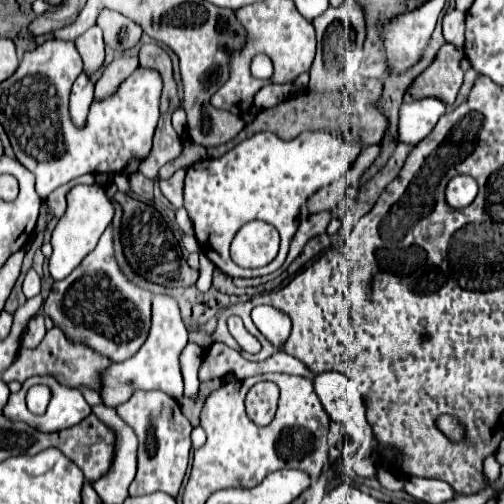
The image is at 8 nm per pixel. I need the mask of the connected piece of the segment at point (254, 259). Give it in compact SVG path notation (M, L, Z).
M262 221L246 223L232 239L230 254L241 267L262 267L278 253L278 233Z

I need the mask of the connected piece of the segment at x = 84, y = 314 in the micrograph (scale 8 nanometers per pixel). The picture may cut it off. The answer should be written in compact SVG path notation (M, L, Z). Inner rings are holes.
M108 227L96 249L62 281L52 285L44 303L44 313L58 325L68 339L84 341L88 347L108 355L112 361L124 361L138 353L148 337L152 319L152 293L134 285L120 269L114 257L114 229Z

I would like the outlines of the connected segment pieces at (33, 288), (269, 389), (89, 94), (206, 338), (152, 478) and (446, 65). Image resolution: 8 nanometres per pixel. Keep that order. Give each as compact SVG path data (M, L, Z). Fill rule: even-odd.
M28 269L28 271L26 271L22 291L24 291L24 295L26 295L28 299L32 299L32 297L36 297L36 295L40 293L40 277L38 277L38 273L36 273L34 269Z
M270 381L256 383L246 395L248 417L252 421L256 421L256 425L260 425L260 427L268 425L272 421L272 417L276 415L278 397L280 397L280 389L276 383L270 383Z
M80 73L80 77L76 79L72 87L72 95L70 95L70 113L76 125L84 125L92 99L94 99L94 83L90 75Z
M192 331L190 333L190 343L202 347L202 349L208 349L212 345L212 333L208 331Z
M136 391L124 405L118 405L116 411L128 425L132 425L140 441L138 473L130 485L130 495L136 497L136 495L148 495L154 491L164 491L176 497L184 481L190 449L192 449L192 441L190 441L192 425L182 415L178 401L174 401L162 391L152 391L152 393Z
M444 43L436 53L432 65L424 69L406 89L404 101L410 103L422 97L440 97L446 105L452 105L462 85L464 75L460 69L462 55L464 55L462 49Z

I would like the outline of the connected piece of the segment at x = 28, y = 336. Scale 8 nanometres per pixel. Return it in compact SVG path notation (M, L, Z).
M35 316L34 319L30 319L25 333L21 339L21 346L26 348L35 348L36 345L40 345L40 341L44 339L46 335L46 327L43 316Z

